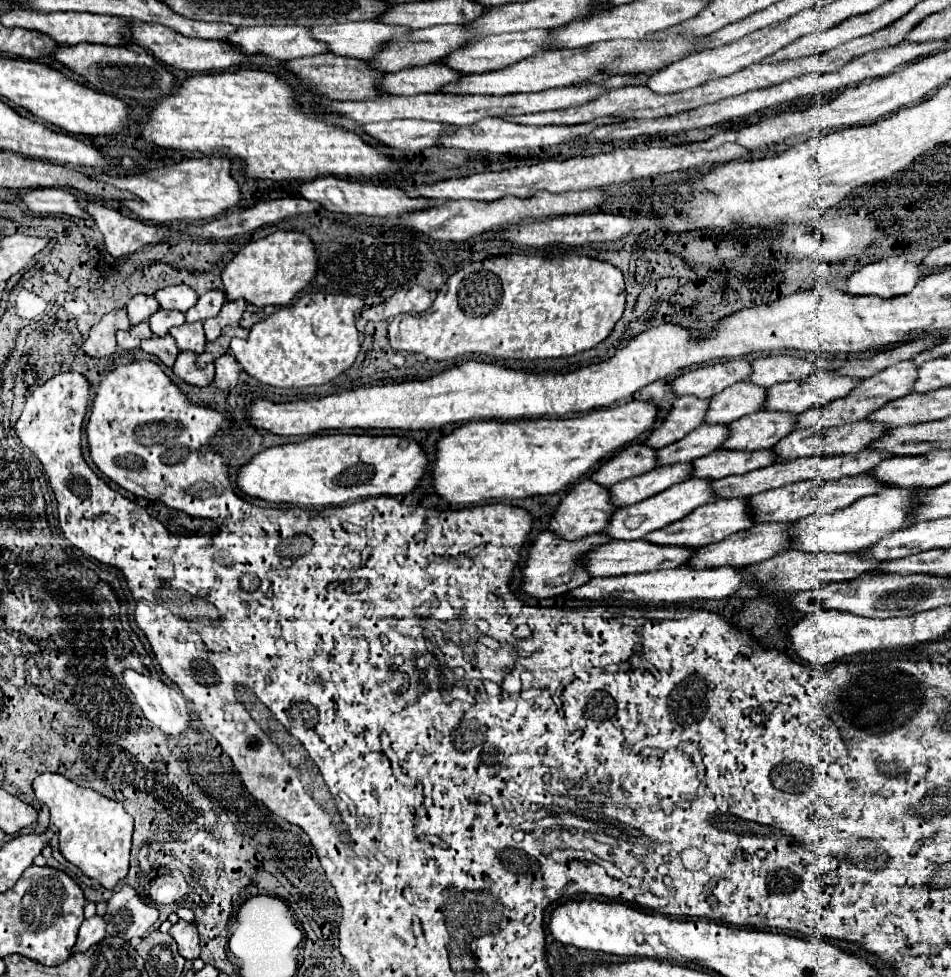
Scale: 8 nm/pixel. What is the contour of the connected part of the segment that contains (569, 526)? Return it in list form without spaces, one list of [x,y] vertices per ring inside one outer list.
[[[584,479],[558,505],[558,509],[556,509],[556,513],[554,513],[552,521],[550,521],[550,531],[556,531],[556,535],[560,535],[560,537],[564,537],[568,541],[576,541],[576,539],[580,539],[584,535],[604,531],[604,527],[608,527],[608,519],[612,519],[614,511],[618,511],[618,507],[612,505],[610,489],[600,487],[592,479]]]

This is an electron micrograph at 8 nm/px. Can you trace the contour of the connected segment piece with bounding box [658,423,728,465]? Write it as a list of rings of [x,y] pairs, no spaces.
[[[716,423],[716,425],[702,425],[688,433],[678,443],[672,443],[668,447],[662,447],[658,453],[660,465],[674,465],[674,463],[688,463],[698,457],[704,457],[712,451],[718,451],[728,439],[728,425]]]

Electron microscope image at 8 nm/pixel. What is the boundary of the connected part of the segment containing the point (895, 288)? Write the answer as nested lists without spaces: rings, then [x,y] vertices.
[[[916,251],[864,265],[850,275],[846,289],[850,295],[878,295],[882,299],[904,295],[920,281],[924,257],[926,251]]]

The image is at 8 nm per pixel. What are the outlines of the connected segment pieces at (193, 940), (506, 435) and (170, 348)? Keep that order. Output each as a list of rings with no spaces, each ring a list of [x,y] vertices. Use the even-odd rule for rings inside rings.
[[[180,919],[176,925],[172,925],[172,929],[168,933],[178,943],[178,953],[184,959],[194,961],[194,959],[200,957],[200,937],[198,937],[198,931],[196,931],[194,923],[188,923],[188,921]]]
[[[630,401],[570,419],[470,421],[438,441],[432,485],[448,503],[552,495],[578,481],[604,457],[650,433],[656,415],[658,407],[652,401]]]
[[[154,335],[150,339],[144,339],[140,347],[142,347],[142,351],[156,355],[166,367],[172,367],[176,361],[176,355],[180,353],[176,347],[176,341],[170,335],[162,335],[162,337]]]

